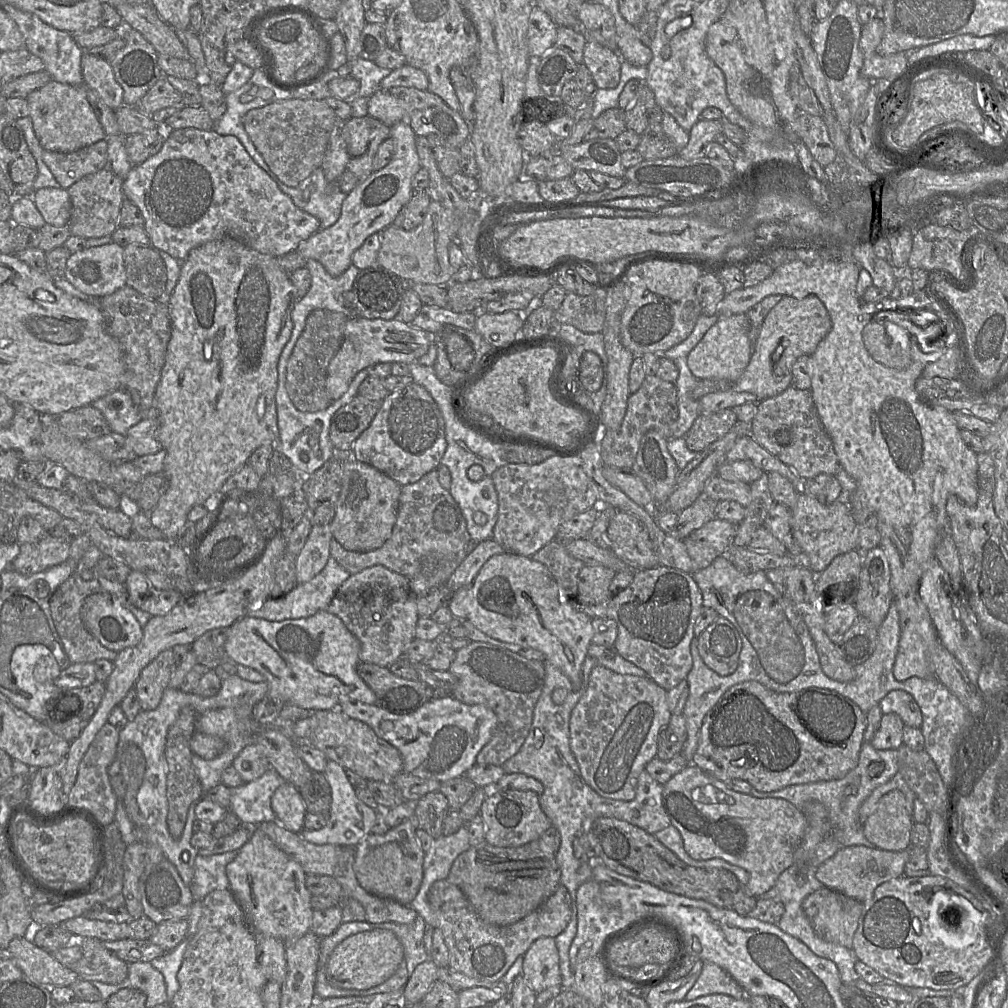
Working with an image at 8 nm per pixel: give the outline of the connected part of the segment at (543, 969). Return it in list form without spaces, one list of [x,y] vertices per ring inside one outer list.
[[[541,937],[532,943],[523,955],[521,974],[535,993],[562,988],[559,954],[554,938]]]

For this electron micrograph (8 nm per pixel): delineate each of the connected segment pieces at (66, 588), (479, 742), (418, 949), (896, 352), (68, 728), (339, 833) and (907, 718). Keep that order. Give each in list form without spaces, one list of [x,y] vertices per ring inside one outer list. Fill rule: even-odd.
[[[75,571],[52,594],[49,607],[55,628],[61,639],[63,649],[72,663],[94,663],[98,659],[111,662],[117,657],[118,652],[104,647],[84,626],[80,609],[84,599],[92,594],[102,591],[96,578],[86,581]]]
[[[452,696],[433,698],[409,714],[394,714],[376,704],[363,702],[346,702],[338,710],[352,719],[366,723],[379,738],[396,747],[403,760],[404,772],[423,779],[437,780],[440,783],[464,775],[476,764],[477,754],[490,741],[497,725],[496,714],[490,708],[481,704],[468,705]],[[383,720],[393,722],[394,729],[391,732],[381,730],[380,724]]]
[[[420,915],[411,924],[383,922],[374,925],[379,929],[392,931],[401,942],[404,949],[408,977],[412,975],[417,966],[430,959],[424,947],[426,923]]]
[[[814,260],[812,264],[806,264],[802,261],[792,261],[773,270],[773,273],[770,277],[755,286],[748,288],[743,287],[725,294],[724,298],[717,306],[717,312],[719,315],[746,314],[747,311],[755,304],[760,302],[765,297],[773,294],[791,296],[798,299],[802,299],[810,294],[814,294],[823,302],[827,308],[831,317],[832,328],[827,336],[819,343],[815,352],[810,355],[810,390],[817,408],[819,418],[832,439],[840,466],[855,480],[857,484],[857,491],[860,491],[863,494],[867,504],[872,508],[873,513],[877,518],[877,528],[881,535],[880,546],[883,548],[889,561],[891,573],[890,586],[892,589],[893,601],[896,604],[900,619],[901,636],[898,646],[898,653],[893,667],[893,674],[897,680],[906,680],[912,676],[928,678],[934,676],[933,664],[930,658],[931,647],[936,644],[939,638],[930,617],[928,608],[920,597],[919,583],[923,572],[928,567],[928,563],[935,558],[935,549],[941,535],[945,531],[948,531],[948,517],[946,512],[946,503],[948,497],[950,495],[955,495],[968,506],[975,505],[978,500],[980,488],[978,484],[977,453],[969,448],[964,442],[961,436],[961,429],[955,421],[953,412],[950,412],[943,406],[932,405],[931,403],[924,401],[915,388],[917,379],[922,377],[923,367],[922,363],[918,360],[912,361],[911,335],[905,328],[903,328],[904,324],[910,321],[922,330],[921,326],[912,321],[910,317],[910,313],[914,313],[914,311],[884,310],[876,314],[864,313],[862,310],[862,300],[857,294],[859,273],[860,266],[855,261]]]
[[[95,681],[87,687],[61,690],[45,706],[44,723],[69,743],[90,722],[105,694],[105,682]]]
[[[328,760],[324,775],[331,788],[331,805],[327,815],[328,822],[320,830],[303,829],[298,835],[316,845],[331,844],[339,847],[356,847],[366,836],[371,834],[375,824],[377,810],[360,801],[355,793],[355,787],[349,782],[345,768],[333,760]]]
[[[892,690],[879,702],[883,714],[895,712],[904,723],[922,727],[922,712],[914,697],[904,690]]]

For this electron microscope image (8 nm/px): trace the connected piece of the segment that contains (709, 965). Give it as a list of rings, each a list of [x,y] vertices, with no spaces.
[[[704,962],[702,972],[686,994],[690,1001],[710,994],[726,994],[740,1000],[747,995],[743,987],[724,969],[712,962]]]

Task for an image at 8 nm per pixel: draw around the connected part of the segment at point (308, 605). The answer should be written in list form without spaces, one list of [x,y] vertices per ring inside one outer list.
[[[330,556],[326,566],[310,581],[297,584],[290,592],[280,598],[267,598],[262,608],[250,610],[247,616],[279,622],[287,619],[299,619],[314,615],[320,610],[327,610],[339,586],[350,577],[350,573]]]

